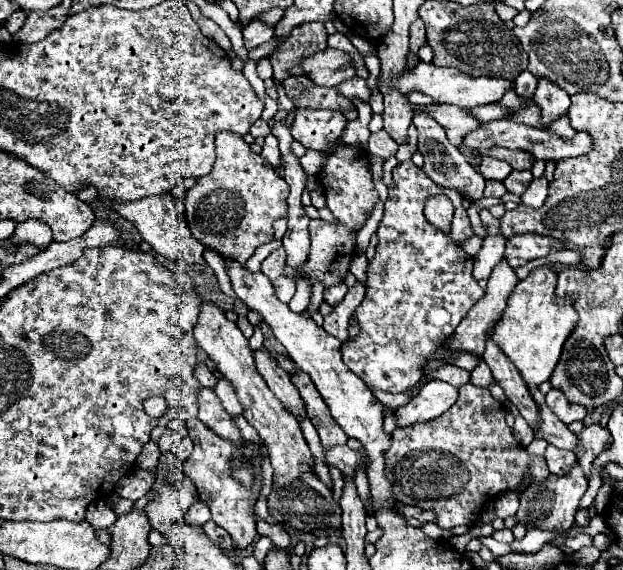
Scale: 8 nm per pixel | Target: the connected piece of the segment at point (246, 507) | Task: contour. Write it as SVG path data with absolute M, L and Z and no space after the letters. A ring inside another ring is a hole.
M198 418L188 420L188 434L194 440L194 450L190 458L184 462L184 472L194 480L198 488L198 498L210 508L212 520L222 526L228 534L232 534L234 544L238 548L246 548L254 542L256 538L256 512L254 506L258 502L260 490L262 490L262 446L256 442L246 442L242 440L240 444L220 438L216 432L212 432L204 422L198 422ZM232 460L240 460L248 464L254 472L254 482L250 488L246 488L242 482L238 482L232 472Z

